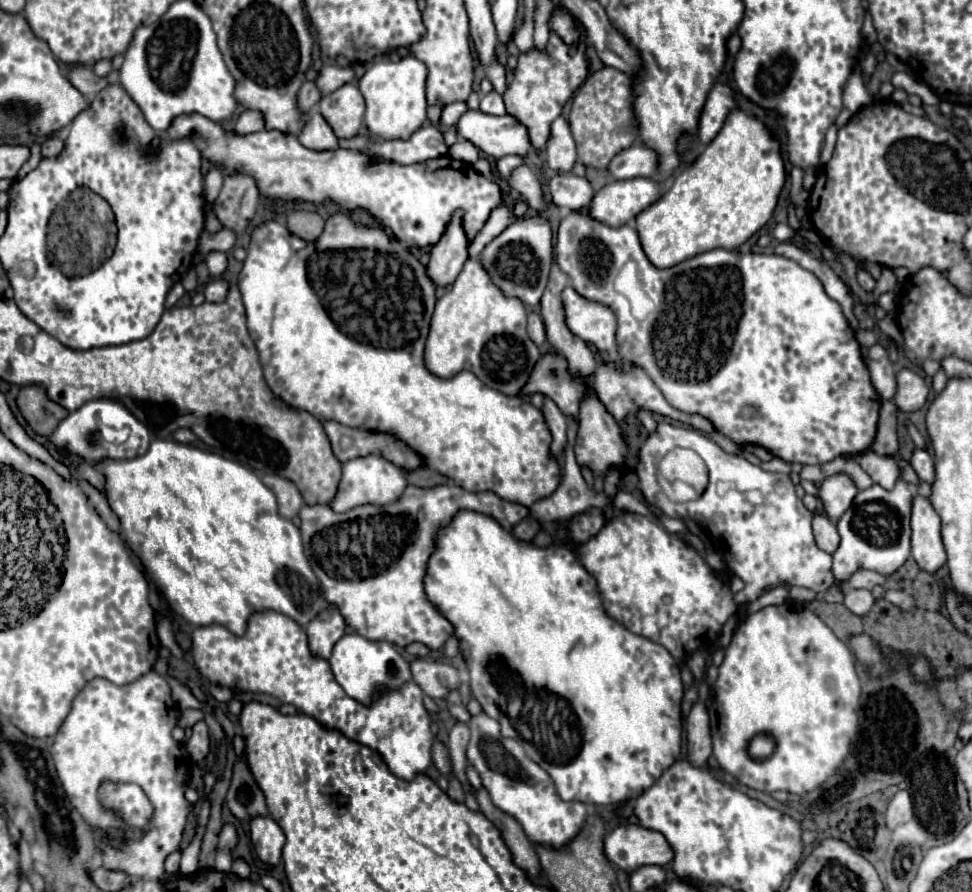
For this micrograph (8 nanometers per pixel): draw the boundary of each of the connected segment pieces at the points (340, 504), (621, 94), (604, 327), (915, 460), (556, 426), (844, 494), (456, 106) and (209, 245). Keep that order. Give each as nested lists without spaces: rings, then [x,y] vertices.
[[[370,454],[364,458],[354,458],[342,464],[342,478],[338,484],[338,492],[330,502],[330,508],[336,512],[348,512],[356,506],[374,504],[374,506],[386,506],[388,502],[400,500],[400,494],[406,490],[408,480],[402,474],[400,468],[396,468],[392,462],[384,460],[382,456]]]
[[[604,66],[602,70],[590,74],[584,84],[578,88],[572,110],[570,110],[570,130],[578,148],[578,160],[584,166],[592,166],[596,170],[608,168],[610,160],[622,150],[634,146],[638,142],[640,122],[634,112],[634,82],[620,70]]]
[[[572,286],[562,292],[566,324],[568,328],[580,336],[584,342],[592,342],[598,350],[606,350],[610,360],[616,360],[616,316],[608,306],[600,306],[600,302],[588,302],[588,298],[580,298]]]
[[[916,450],[912,454],[912,468],[916,470],[916,474],[920,476],[920,480],[932,484],[934,478],[936,478],[936,472],[934,472],[934,460],[930,458],[930,454],[926,450]]]
[[[544,400],[544,408],[542,408],[542,414],[546,418],[546,426],[552,434],[552,444],[550,444],[550,454],[552,456],[560,456],[566,446],[568,446],[568,440],[566,440],[566,416],[558,410],[558,406],[552,402],[552,400]]]
[[[838,472],[820,484],[820,500],[824,504],[828,518],[834,522],[848,510],[856,494],[858,488],[854,480],[844,472]]]
[[[452,102],[452,104],[444,106],[444,108],[442,108],[442,114],[440,114],[440,124],[446,126],[446,128],[454,126],[454,124],[458,122],[458,118],[460,118],[466,110],[468,110],[468,108],[466,108],[464,102]]]
[[[222,228],[220,232],[216,232],[212,236],[208,232],[204,232],[202,238],[200,238],[198,250],[204,252],[204,254],[208,254],[210,250],[226,252],[226,250],[230,250],[236,244],[236,238],[238,238],[238,234],[234,230],[228,230],[228,228]]]

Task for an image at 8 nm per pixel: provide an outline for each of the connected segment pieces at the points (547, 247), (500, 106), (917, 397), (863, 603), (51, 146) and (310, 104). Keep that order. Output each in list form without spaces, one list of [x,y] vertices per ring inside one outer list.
[[[532,216],[532,218],[522,218],[518,222],[512,222],[498,238],[494,238],[484,248],[480,260],[488,270],[488,274],[492,276],[494,284],[502,288],[506,296],[516,296],[530,306],[538,304],[546,288],[550,262],[552,262],[552,230],[546,218]]]
[[[492,90],[482,97],[479,109],[484,112],[484,114],[494,114],[494,116],[504,116],[504,114],[506,114],[504,100],[502,100],[502,96],[495,90]]]
[[[904,368],[898,372],[896,380],[898,380],[898,390],[894,396],[896,406],[902,412],[914,412],[914,410],[922,408],[928,398],[928,392],[930,392],[924,378],[918,372]]]
[[[846,590],[844,606],[856,616],[866,616],[874,606],[874,596],[868,590]]]
[[[50,136],[48,140],[42,142],[42,156],[46,158],[52,158],[52,156],[58,156],[64,148],[64,142],[58,138],[58,136]]]
[[[304,82],[300,92],[298,92],[298,108],[308,114],[310,110],[314,110],[314,106],[320,102],[322,92],[314,82]]]

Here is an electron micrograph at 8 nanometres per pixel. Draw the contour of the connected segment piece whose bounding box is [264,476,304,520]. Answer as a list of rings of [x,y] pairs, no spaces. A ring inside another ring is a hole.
[[[264,476],[264,484],[276,494],[280,516],[284,516],[288,520],[298,516],[298,512],[304,504],[304,498],[290,480],[286,480],[282,476]]]

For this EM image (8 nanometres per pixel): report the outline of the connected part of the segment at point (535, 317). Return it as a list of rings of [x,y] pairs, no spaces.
[[[530,312],[528,314],[528,336],[532,338],[532,342],[536,346],[542,346],[542,342],[546,340],[546,330],[544,330],[544,322],[540,318],[540,314]]]

